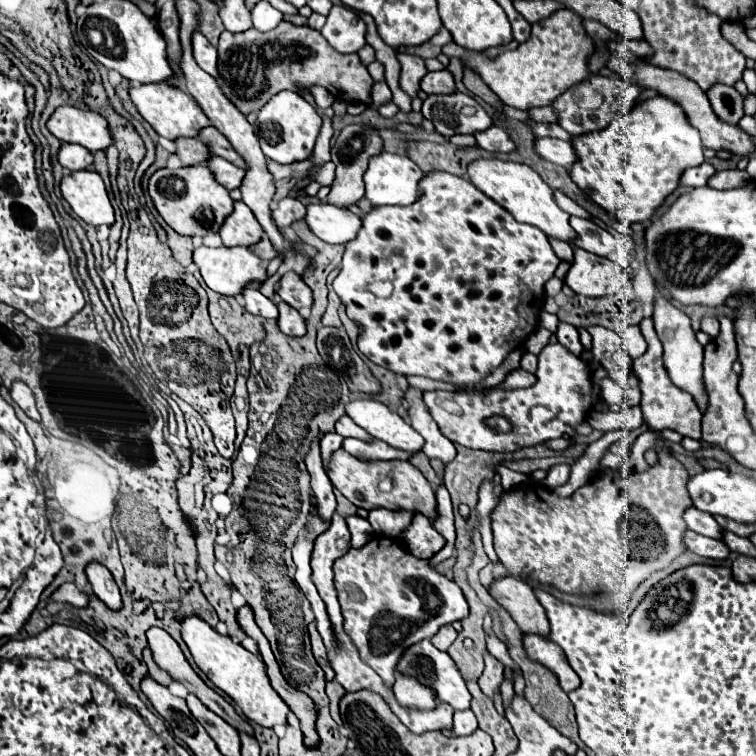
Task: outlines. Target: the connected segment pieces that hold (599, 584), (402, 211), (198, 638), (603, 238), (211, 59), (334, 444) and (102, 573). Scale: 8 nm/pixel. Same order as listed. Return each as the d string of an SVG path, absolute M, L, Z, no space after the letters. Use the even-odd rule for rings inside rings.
M664 447L658 449L656 465L642 473L630 471L628 481L614 481L614 471L602 469L592 481L576 489L570 497L560 497L540 483L504 491L500 503L490 513L494 549L510 575L522 577L522 573L526 573L540 583L550 583L568 593L622 589L626 595L630 595L642 579L646 579L652 571L666 567L684 551L682 535L686 531L686 523L682 513L692 505L692 499L686 491L686 481L688 471Z
M430 171L420 181L420 189L422 189L420 199L408 207L372 207L372 211L362 217L362 227L356 239L348 241L340 265L342 267L340 275L334 279L332 285L342 303L346 305L348 317L358 325L360 331L358 349L370 361L400 375L424 375L454 385L474 385L486 379L492 373L492 369L500 367L508 357L508 353L522 347L530 337L530 333L538 327L538 315L542 311L542 301L544 301L544 283L554 275L556 267L560 265L560 259L556 257L546 235L538 227L524 225L512 219L510 211L504 211L504 207L494 203L494 199L488 199L488 195L484 195L478 187L474 187L472 181L468 181L466 177L448 175L446 171ZM368 285L376 287L376 293L384 293L384 297L376 297L374 293L370 293Z
M190 615L190 617L182 619L180 627L182 627L182 639L188 645L196 665L206 673L206 677L212 681L214 687L218 687L228 697L232 697L232 701L242 709L242 713L250 721L254 721L262 727L274 727L276 723L286 721L288 705L272 689L270 679L266 675L266 665L258 655L244 649L232 637L220 635L214 627L204 623L204 619L200 619L198 615Z
M570 217L570 227L576 231L576 239L572 239L572 247L586 249L600 257L606 257L614 251L614 237L606 229L600 229L594 221Z
M200 29L194 31L194 37L192 37L192 53L194 53L194 59L196 63L210 75L218 77L218 71L216 71L216 63L218 63L218 51L216 47L212 47L208 43L208 39L204 39L204 33Z
M326 433L324 439L320 441L320 451L322 451L322 463L324 463L324 469L328 469L328 459L332 457L332 451L340 449L342 447L342 435L338 433Z
M94 561L94 563L88 565L86 575L88 575L88 581L90 581L90 585L92 585L92 591L94 591L110 609L120 609L120 607L122 607L118 585L116 585L116 581L114 581L114 577L112 577L112 573L108 571L106 565Z

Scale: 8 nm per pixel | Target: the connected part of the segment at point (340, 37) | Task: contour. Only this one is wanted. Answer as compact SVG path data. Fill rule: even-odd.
M336 5L336 7L330 9L330 13L326 17L326 25L322 27L322 35L340 53L356 53L366 45L366 25L364 25L364 21L358 17L356 11L348 9L344 5Z

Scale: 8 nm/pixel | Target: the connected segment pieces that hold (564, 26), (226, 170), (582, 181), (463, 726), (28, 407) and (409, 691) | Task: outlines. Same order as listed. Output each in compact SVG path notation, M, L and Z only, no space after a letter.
M558 9L550 17L532 25L528 41L520 43L514 51L504 51L494 59L484 57L481 52L467 50L452 42L442 48L448 57L460 55L464 66L480 73L484 83L510 107L532 109L550 105L558 95L576 83L582 83L592 73L586 63L586 55L594 49L592 37L584 29L584 21L570 9Z
M208 155L208 167L212 169L214 179L224 185L226 189L240 187L240 181L244 177L244 169L228 163L226 159L220 159L218 155Z
M662 95L636 103L630 113L626 113L624 117L616 117L606 129L572 137L572 147L576 153L576 161L570 169L572 181L594 203L604 207L608 213L614 213L620 221L628 225L636 221L648 221L652 217L652 211L662 205L664 197L678 187L682 171L704 161L698 131L688 123L688 119L684 119L680 107L676 107L672 99L664 99Z
M470 709L466 711L454 711L454 723L452 723L452 729L440 729L444 735L448 737L464 737L464 735L470 735L472 731L476 731L478 723L476 723L476 717Z
M14 381L12 387L10 387L10 397L20 405L22 411L26 411L28 417L32 419L40 419L40 413L36 409L36 403L34 403L34 395L30 391L30 387L22 381Z
M400 673L396 675L396 683L394 683L392 691L394 691L396 701L402 707L420 709L420 711L428 711L428 709L436 707L436 699L430 697L430 693L424 687L420 687L420 683L416 679L404 677Z

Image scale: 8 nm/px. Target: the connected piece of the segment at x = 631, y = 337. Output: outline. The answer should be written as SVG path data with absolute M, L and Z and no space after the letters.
M636 325L626 327L626 333L622 335L622 341L624 341L624 349L628 351L628 355L632 359L640 357L646 351L646 341L644 341L644 337L642 337L642 333Z

